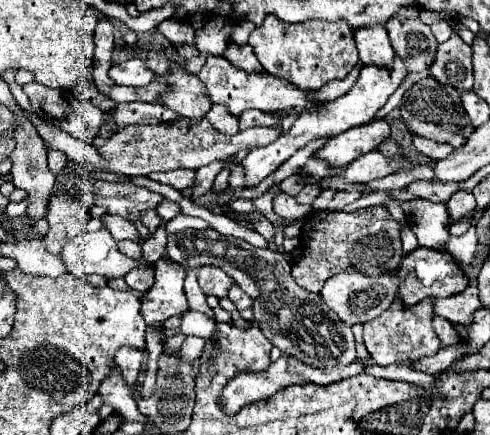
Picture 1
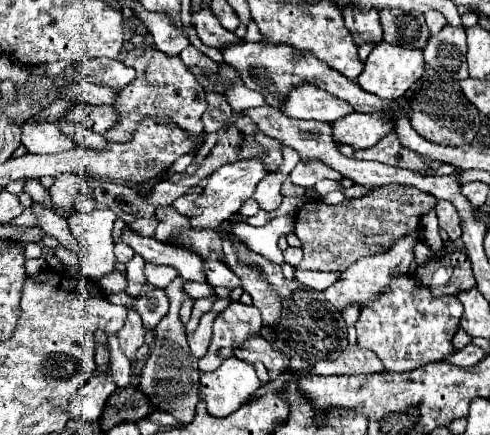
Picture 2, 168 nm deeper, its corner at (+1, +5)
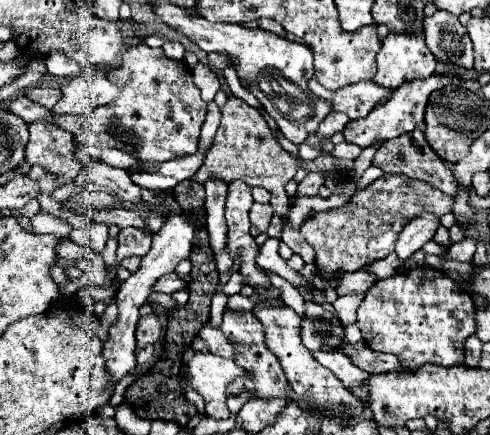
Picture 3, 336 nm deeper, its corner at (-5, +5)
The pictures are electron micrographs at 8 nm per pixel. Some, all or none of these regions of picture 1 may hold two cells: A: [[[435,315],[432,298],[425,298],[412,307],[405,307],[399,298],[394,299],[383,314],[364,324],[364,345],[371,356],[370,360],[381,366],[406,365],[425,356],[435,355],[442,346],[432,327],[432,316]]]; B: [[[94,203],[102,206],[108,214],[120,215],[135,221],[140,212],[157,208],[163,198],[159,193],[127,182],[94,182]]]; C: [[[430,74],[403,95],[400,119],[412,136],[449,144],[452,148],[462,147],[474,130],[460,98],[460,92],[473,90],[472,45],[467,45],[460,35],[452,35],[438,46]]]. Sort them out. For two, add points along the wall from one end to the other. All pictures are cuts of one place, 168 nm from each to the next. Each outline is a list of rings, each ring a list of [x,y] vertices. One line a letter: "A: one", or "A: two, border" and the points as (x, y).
A: one
B: one
C: two, border (431, 76), (442, 84), (450, 84), (459, 92)

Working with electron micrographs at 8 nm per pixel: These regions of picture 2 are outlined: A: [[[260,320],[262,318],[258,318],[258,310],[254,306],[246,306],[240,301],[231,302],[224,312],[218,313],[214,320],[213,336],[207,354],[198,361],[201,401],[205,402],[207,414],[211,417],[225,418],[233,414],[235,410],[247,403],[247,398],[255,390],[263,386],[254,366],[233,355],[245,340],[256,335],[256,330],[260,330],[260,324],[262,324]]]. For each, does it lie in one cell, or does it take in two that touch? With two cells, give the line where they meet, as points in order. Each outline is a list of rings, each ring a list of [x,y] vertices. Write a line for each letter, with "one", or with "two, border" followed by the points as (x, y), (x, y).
A: two, border (232, 355), (226, 357), (214, 369), (199, 373)

